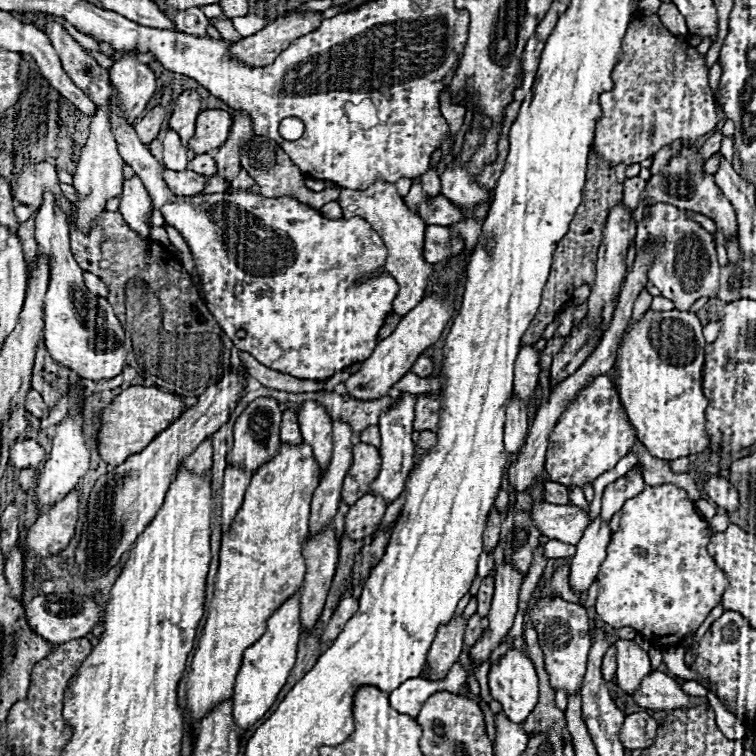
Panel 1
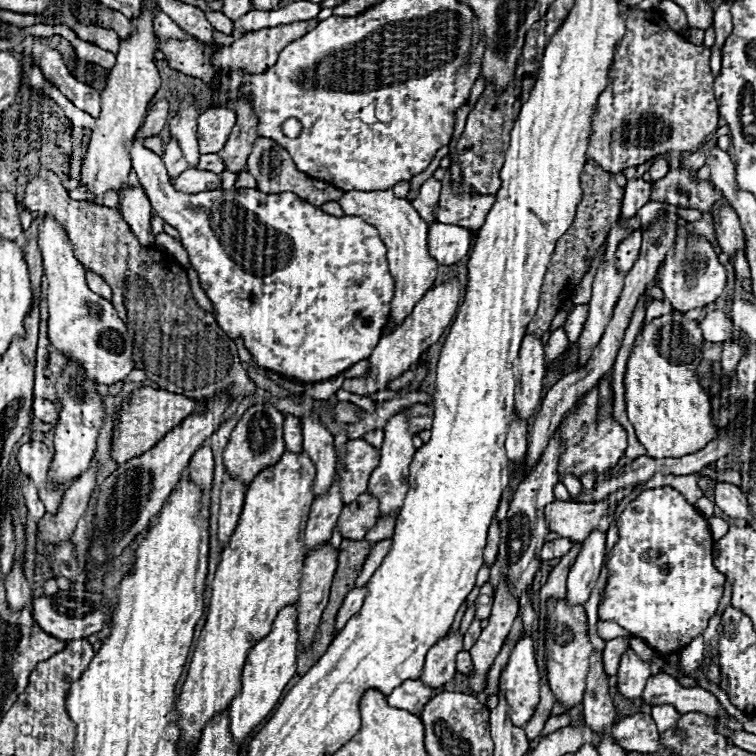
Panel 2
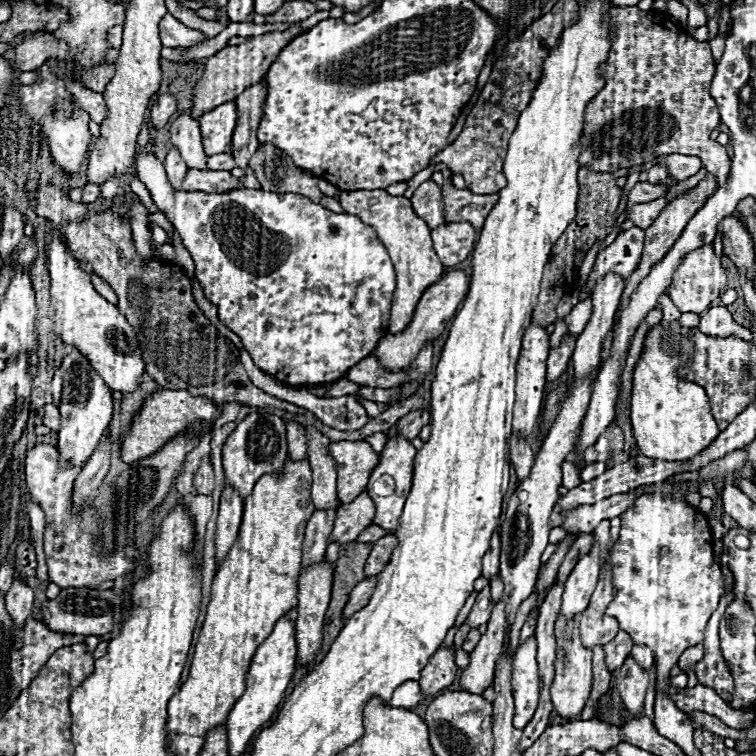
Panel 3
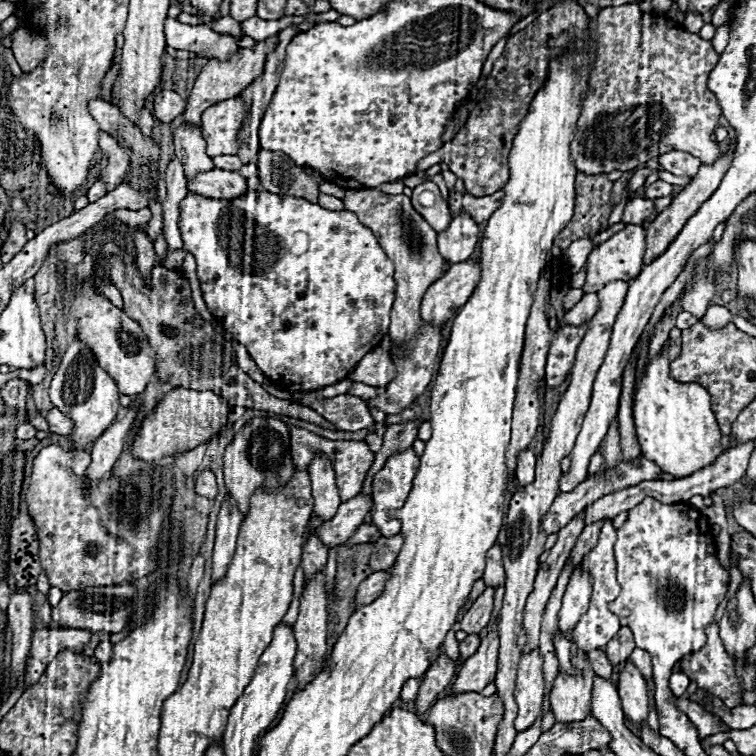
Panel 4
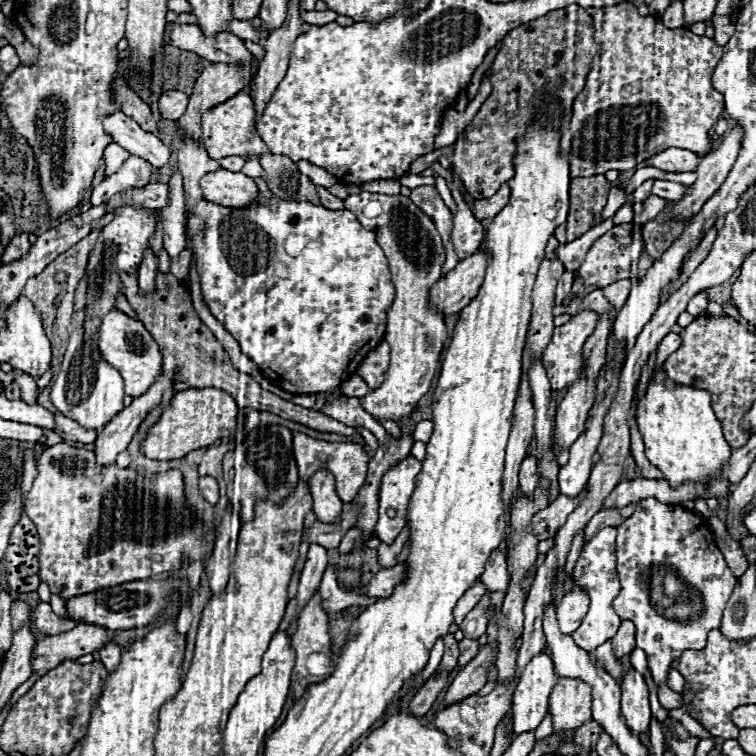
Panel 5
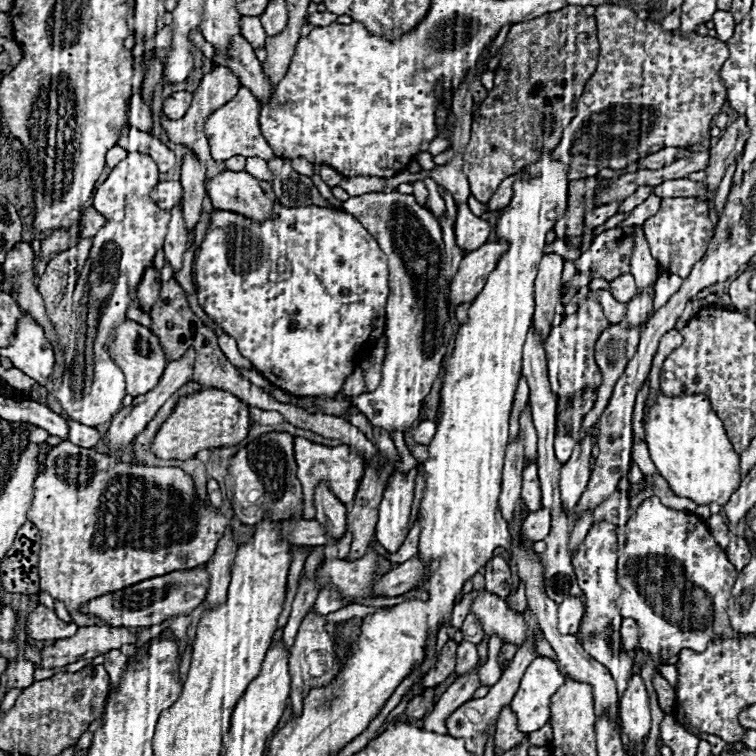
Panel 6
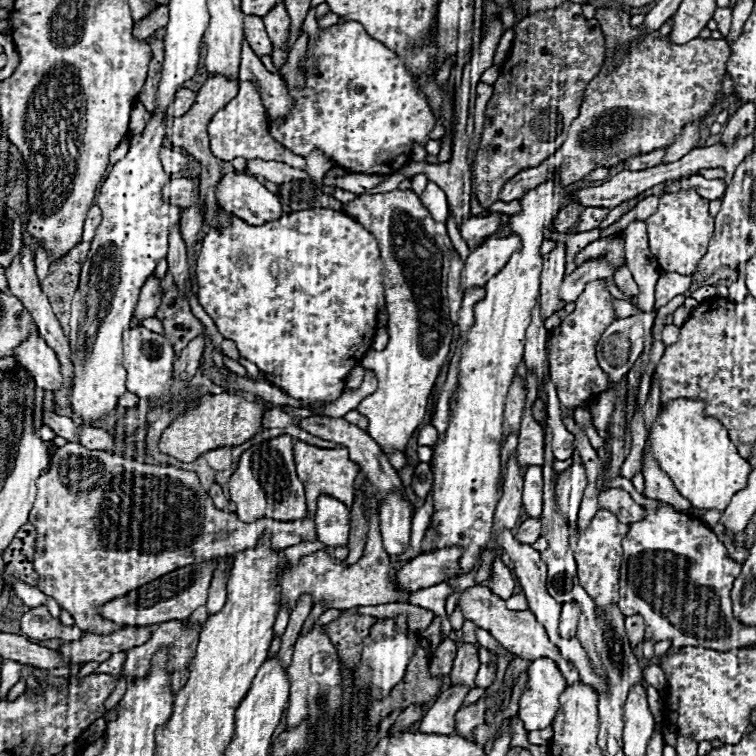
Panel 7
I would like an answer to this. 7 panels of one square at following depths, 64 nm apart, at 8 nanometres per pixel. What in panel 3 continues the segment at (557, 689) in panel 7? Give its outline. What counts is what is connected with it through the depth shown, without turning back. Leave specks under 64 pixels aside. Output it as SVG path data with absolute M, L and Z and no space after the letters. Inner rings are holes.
M534 636L526 638L514 654L512 662L512 694L514 694L514 726L524 728L538 706L540 694L540 676L536 664L536 640Z

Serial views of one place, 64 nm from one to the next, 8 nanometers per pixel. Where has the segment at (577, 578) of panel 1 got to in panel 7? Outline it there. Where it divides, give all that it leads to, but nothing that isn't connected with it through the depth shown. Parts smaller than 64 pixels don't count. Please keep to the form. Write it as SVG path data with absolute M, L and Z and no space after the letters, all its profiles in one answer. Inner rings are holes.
M564 602L560 612L560 626L558 626L560 636L576 636L578 618L580 618L580 604Z

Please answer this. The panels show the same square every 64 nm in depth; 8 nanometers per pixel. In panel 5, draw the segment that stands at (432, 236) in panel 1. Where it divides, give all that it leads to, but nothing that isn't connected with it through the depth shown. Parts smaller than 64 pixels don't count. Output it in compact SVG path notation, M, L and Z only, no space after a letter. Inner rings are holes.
M439 162L432 163L430 166L436 174L446 179L447 185L451 190L454 201L457 205L457 212L454 214L454 226L452 226L452 246L456 252L458 260L464 260L468 256L472 256L482 240L484 240L484 226L474 218L474 214L470 212L468 204L459 193L457 188L457 179L453 177L448 170L441 167Z

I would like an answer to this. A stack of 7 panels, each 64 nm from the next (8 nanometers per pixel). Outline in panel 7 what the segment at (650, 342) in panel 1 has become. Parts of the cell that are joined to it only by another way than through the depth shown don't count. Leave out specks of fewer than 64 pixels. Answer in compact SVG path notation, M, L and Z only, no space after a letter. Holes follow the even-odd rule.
M680 398L668 402L652 424L650 444L658 466L694 508L724 510L730 498L748 482L748 472L752 472L750 464L738 456L728 440L726 428L716 418L704 416L702 400Z

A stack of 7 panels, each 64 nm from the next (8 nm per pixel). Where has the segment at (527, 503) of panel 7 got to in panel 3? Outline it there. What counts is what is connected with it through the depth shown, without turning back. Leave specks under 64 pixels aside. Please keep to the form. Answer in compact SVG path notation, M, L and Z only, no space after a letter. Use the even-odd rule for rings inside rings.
M512 434L508 438L508 448L510 448L510 462L512 462L518 478L520 480L528 478L530 468L534 464L534 452L530 448L530 442L520 438L518 434Z

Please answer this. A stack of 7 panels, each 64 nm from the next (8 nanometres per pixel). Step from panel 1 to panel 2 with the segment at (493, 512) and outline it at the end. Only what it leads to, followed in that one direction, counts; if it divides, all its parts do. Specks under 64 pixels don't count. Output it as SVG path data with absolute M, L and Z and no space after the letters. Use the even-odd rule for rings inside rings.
M494 518L488 528L488 538L486 538L486 548L484 548L484 560L488 564L494 564L496 554L498 554L498 544L500 544L500 526L498 526L498 520Z

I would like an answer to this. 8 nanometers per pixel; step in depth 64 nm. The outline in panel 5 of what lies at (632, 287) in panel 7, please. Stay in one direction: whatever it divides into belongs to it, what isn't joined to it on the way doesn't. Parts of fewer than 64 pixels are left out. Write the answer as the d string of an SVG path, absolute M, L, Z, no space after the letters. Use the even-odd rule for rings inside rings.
M618 280L616 284L610 284L608 288L604 288L604 296L606 300L614 306L614 308L622 308L626 298L628 298L628 292L630 292L630 286L632 282L630 280Z

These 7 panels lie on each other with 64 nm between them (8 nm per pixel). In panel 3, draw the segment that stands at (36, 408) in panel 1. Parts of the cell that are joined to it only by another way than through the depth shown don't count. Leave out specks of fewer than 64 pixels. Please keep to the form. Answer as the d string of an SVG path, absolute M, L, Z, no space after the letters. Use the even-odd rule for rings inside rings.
M46 404L46 406L38 408L38 416L42 418L42 422L44 422L50 430L54 430L54 432L60 430L60 414L58 414L58 408L56 408L54 404Z

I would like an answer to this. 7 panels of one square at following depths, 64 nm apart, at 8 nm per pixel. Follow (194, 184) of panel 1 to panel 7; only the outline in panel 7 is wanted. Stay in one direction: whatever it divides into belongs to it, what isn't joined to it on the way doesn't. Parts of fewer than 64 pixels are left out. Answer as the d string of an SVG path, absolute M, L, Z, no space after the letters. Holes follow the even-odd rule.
M224 174L214 186L216 202L222 210L248 220L248 224L266 224L282 216L286 208L280 204L280 198L268 192L254 176L250 174Z

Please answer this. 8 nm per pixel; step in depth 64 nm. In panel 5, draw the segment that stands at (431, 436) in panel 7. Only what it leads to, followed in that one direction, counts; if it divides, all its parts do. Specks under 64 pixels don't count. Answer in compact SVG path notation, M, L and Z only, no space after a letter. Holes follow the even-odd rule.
M422 420L416 424L416 430L414 430L414 440L420 440L420 442L428 442L432 436L432 422L430 420Z

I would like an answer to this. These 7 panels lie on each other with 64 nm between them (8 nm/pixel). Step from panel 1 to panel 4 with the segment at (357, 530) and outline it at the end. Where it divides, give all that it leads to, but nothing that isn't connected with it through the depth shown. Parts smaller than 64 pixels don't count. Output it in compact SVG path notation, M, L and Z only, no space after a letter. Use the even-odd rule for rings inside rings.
M358 494L352 500L342 502L338 512L334 514L334 518L328 520L324 524L324 528L320 528L320 532L316 532L316 534L328 548L336 548L336 546L344 544L364 524L364 518L372 510L374 510L372 498L366 494Z

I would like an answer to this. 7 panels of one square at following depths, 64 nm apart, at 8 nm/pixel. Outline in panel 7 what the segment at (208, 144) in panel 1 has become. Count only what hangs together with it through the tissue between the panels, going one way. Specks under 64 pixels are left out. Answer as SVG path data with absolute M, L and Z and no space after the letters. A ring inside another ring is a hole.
M240 82L240 92L234 100L230 100L222 110L218 110L210 124L208 124L208 134L210 134L210 146L212 154L220 160L234 160L236 156L244 158L262 158L262 160L276 160L276 162L286 162L292 168L304 170L306 172L306 160L302 156L292 156L286 148L280 148L272 136L268 136L268 124L266 124L266 110L262 106L260 94L256 92L256 86L250 82Z

